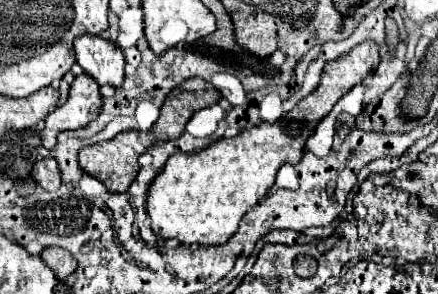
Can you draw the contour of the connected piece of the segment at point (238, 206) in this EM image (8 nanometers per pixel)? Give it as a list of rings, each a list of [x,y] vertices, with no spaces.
[[[369,40],[363,42],[359,46],[355,46],[351,52],[331,60],[325,64],[323,74],[321,74],[321,82],[319,86],[305,96],[291,112],[287,112],[283,118],[279,118],[279,122],[269,124],[269,122],[261,122],[259,126],[253,126],[249,130],[243,130],[241,134],[233,136],[233,138],[223,138],[213,142],[211,146],[207,146],[201,152],[191,152],[191,154],[183,154],[177,152],[173,154],[167,164],[163,166],[163,170],[155,176],[155,180],[151,182],[149,188],[149,196],[147,196],[147,214],[151,218],[151,228],[157,236],[161,238],[175,238],[185,246],[191,244],[199,244],[199,246],[213,246],[213,244],[225,244],[237,230],[241,218],[245,216],[245,212],[255,206],[267,192],[269,188],[275,184],[275,174],[283,164],[297,164],[303,156],[303,148],[307,138],[315,132],[317,124],[331,112],[331,108],[341,100],[341,96],[345,96],[357,82],[361,82],[371,70],[375,70],[379,64],[379,44]]]

